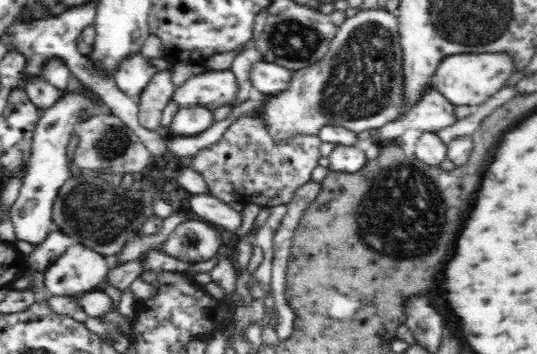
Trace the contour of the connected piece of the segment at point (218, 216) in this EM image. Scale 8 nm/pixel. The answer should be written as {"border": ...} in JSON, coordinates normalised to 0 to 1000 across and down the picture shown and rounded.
{"border":[[[393,548],[352,551],[352,599],[365,619],[438,664],[443,664],[445,641],[453,633],[451,599],[434,593],[432,576],[419,573]]]}

